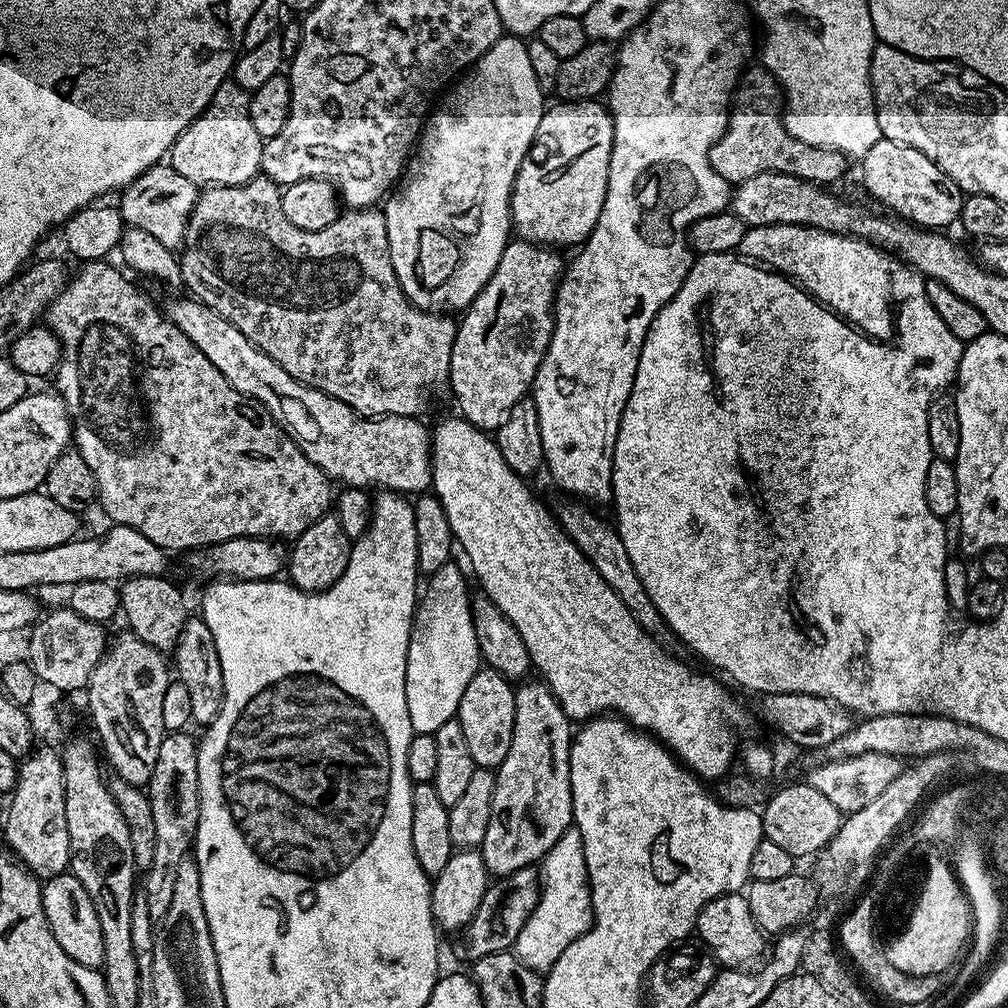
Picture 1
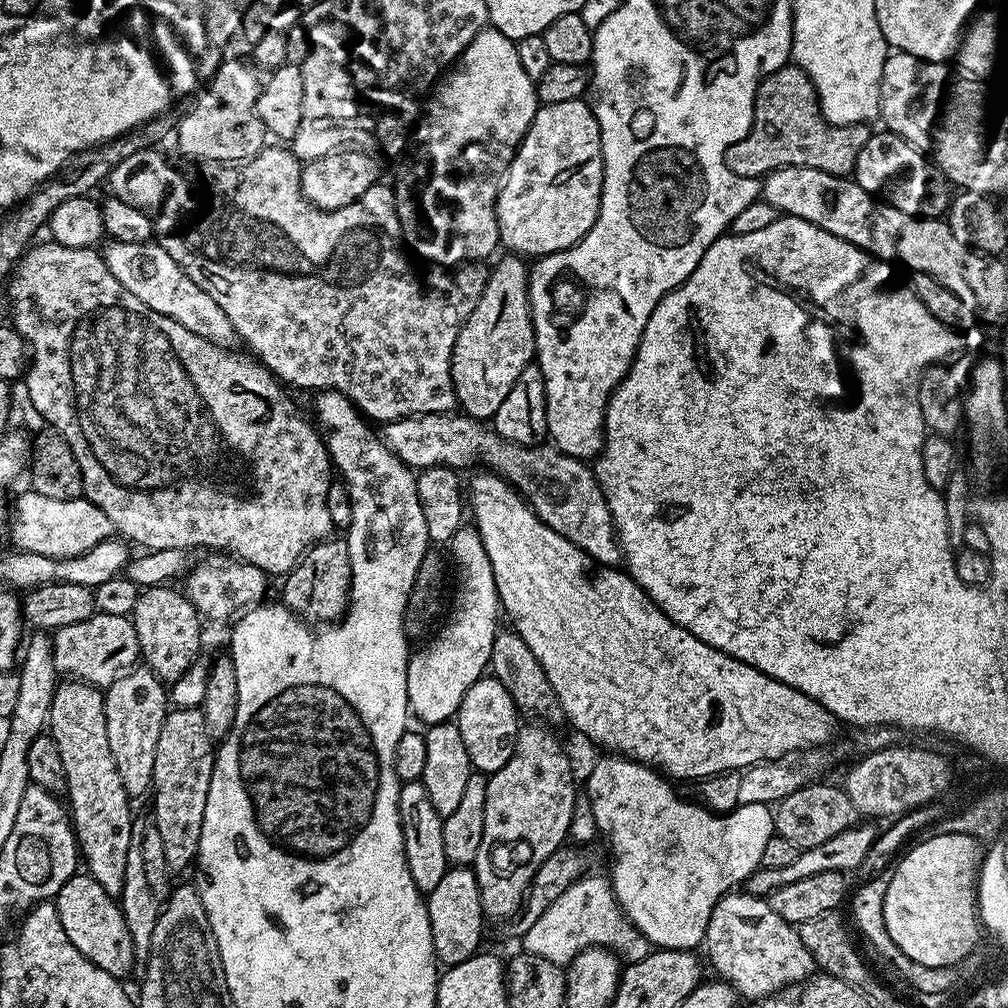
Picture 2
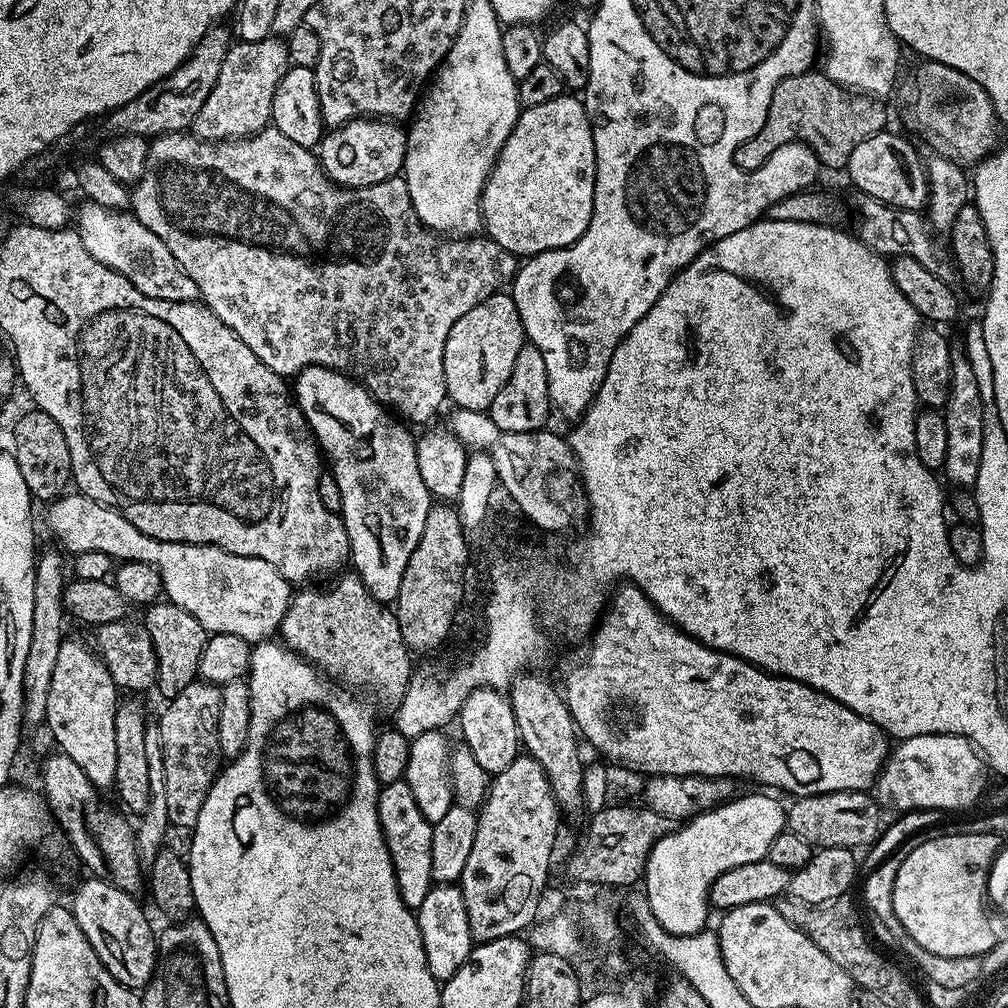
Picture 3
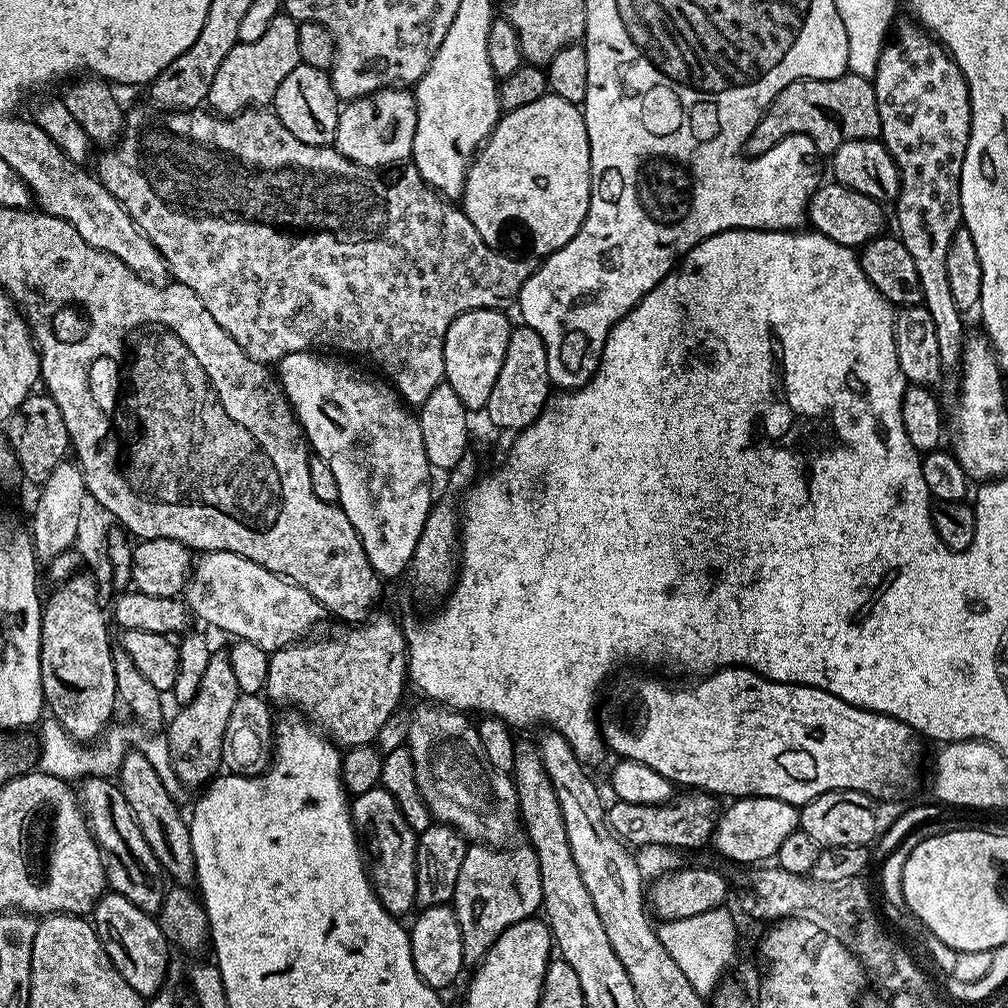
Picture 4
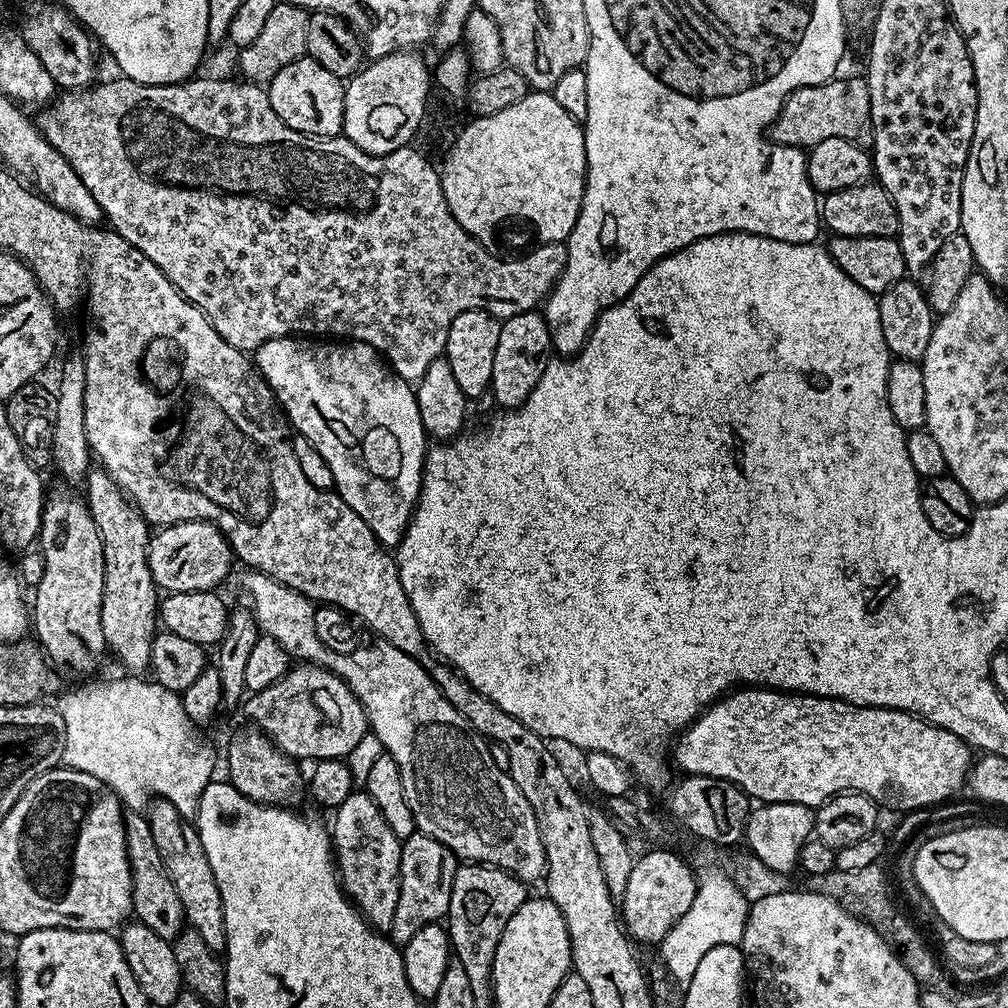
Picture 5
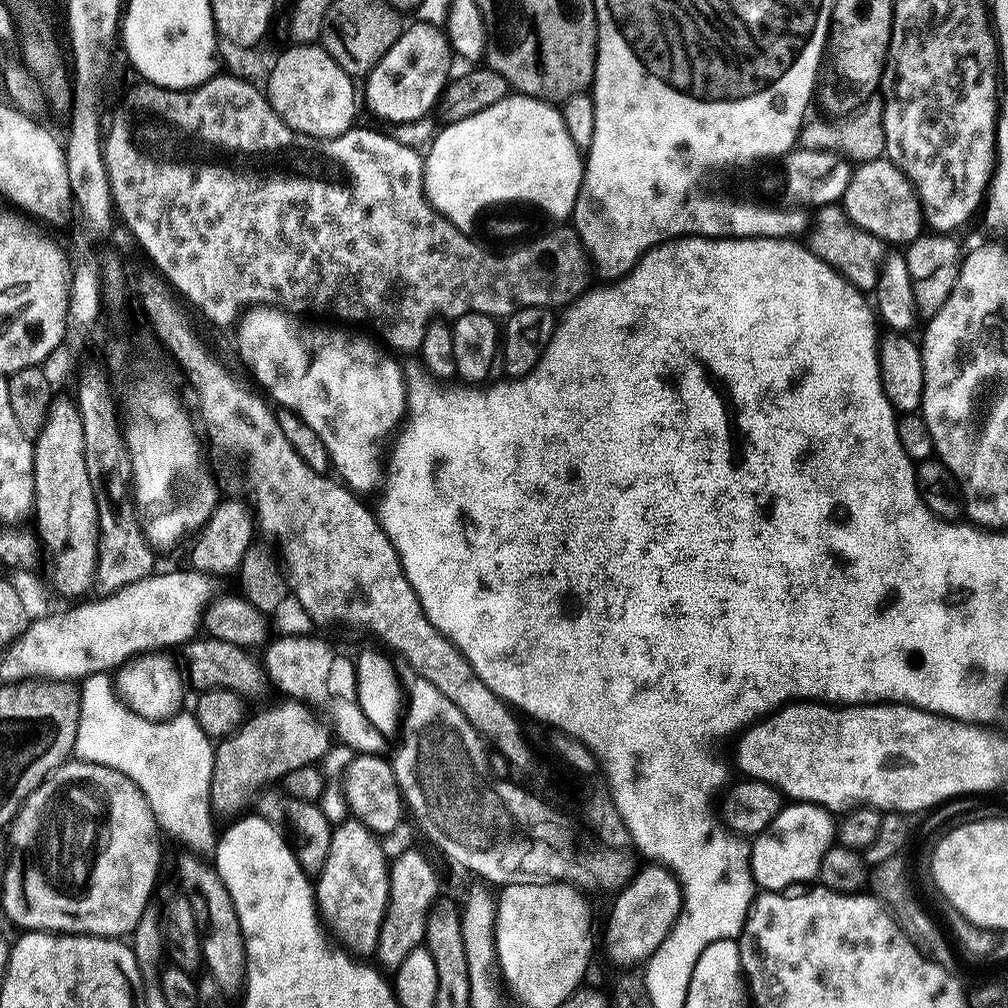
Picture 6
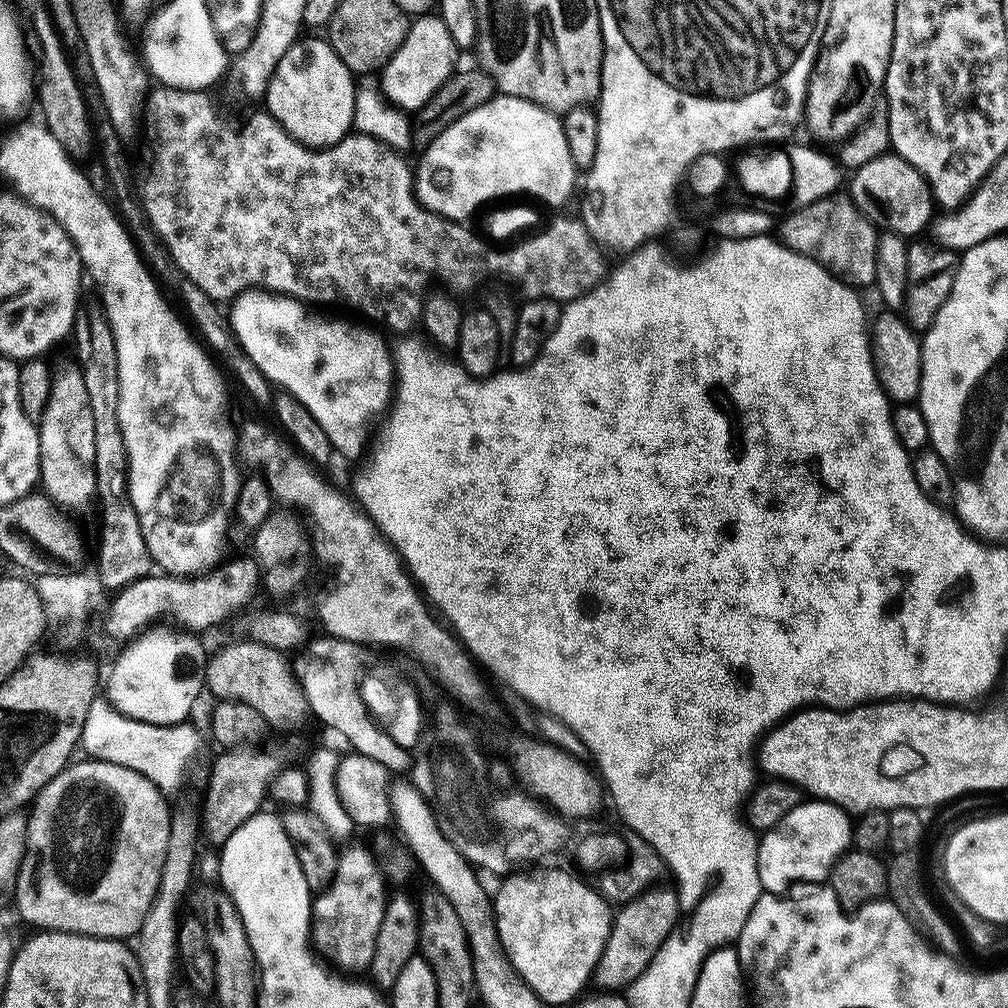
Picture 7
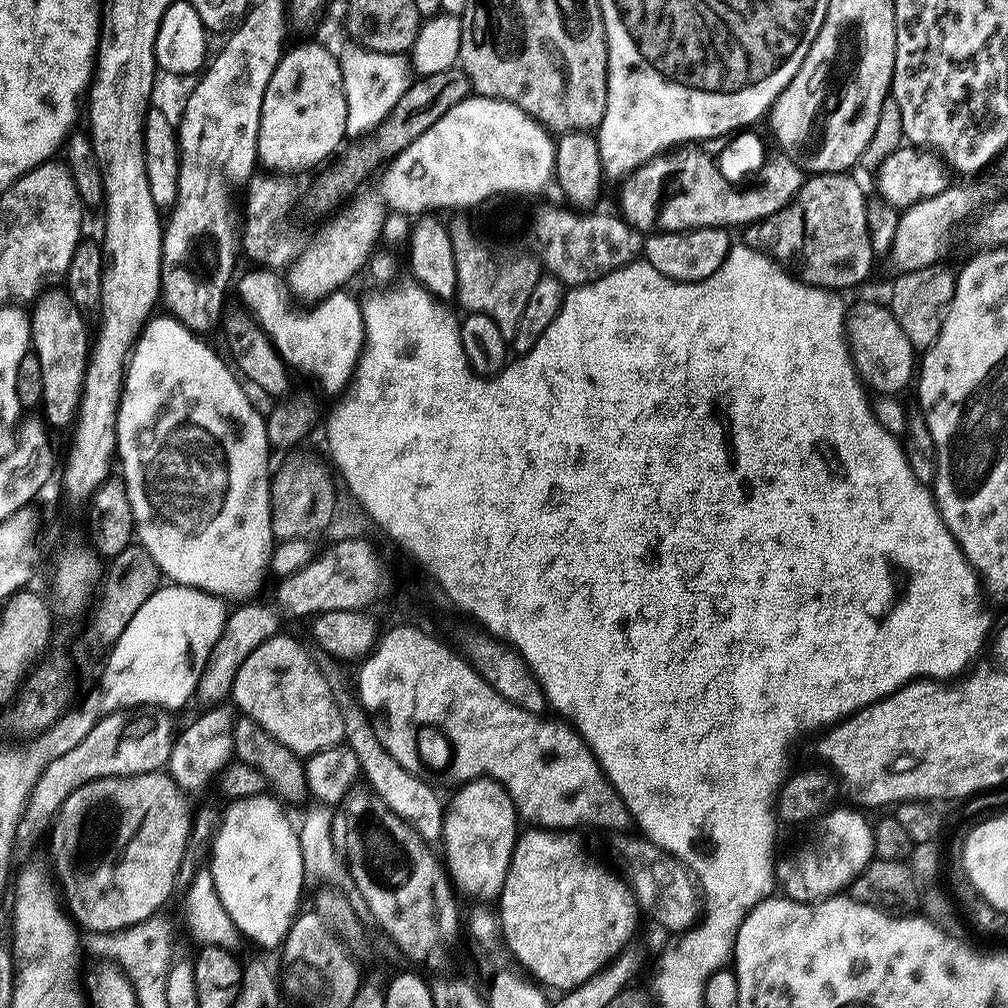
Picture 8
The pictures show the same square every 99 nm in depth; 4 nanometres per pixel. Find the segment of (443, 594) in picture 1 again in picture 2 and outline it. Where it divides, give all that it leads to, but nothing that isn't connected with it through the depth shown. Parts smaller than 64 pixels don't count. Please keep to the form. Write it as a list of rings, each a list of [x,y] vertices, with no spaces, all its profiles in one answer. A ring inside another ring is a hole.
[[[475,526],[460,527],[450,542],[451,548],[453,558],[460,563],[460,589],[456,592],[448,625],[421,652],[411,653],[406,674],[408,707],[411,715],[415,719],[417,716],[424,726],[451,721],[466,690],[485,675],[498,631],[496,619],[502,616],[494,572],[478,529]]]

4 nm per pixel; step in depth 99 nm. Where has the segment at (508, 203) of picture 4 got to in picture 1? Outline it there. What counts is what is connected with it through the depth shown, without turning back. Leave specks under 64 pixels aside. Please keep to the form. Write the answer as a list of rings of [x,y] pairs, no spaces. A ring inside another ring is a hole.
[[[599,99],[556,102],[553,108],[551,105],[538,122],[530,150],[520,164],[516,181],[512,183],[512,227],[515,235],[541,246],[579,245],[587,240],[598,222],[598,214],[602,214],[613,142],[612,116]]]

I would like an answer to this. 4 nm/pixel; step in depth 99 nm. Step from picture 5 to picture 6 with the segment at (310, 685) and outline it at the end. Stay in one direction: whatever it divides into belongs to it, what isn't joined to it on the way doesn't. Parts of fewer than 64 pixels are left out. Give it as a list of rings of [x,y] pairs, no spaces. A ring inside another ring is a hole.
[[[295,698],[281,701],[281,704],[272,704],[253,716],[251,713],[232,735],[223,737],[215,745],[211,802],[217,813],[242,807],[259,784],[283,781],[294,770],[320,762],[332,740],[334,744],[329,725],[324,725],[307,703]]]

